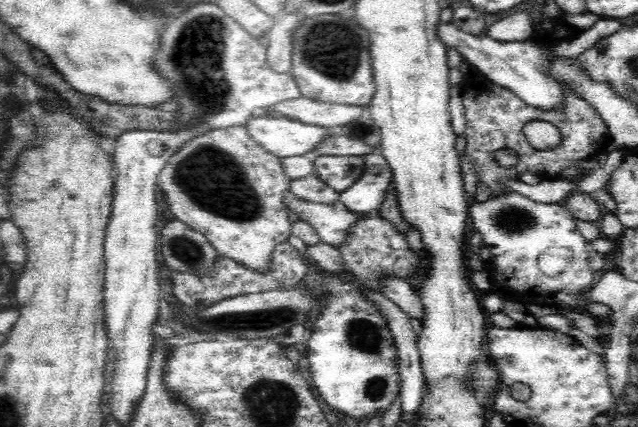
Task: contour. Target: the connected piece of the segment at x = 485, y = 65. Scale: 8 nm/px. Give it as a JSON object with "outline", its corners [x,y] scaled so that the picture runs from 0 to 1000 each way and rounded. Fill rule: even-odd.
{"outline":[[[942,42],[933,61],[912,75],[884,101],[876,98],[867,112],[850,112],[837,96],[781,96],[759,80],[737,80],[721,70],[707,54],[688,54],[685,80],[693,101],[705,115],[715,115],[727,141],[745,155],[768,190],[803,211],[815,225],[828,248],[850,253],[850,258],[873,258],[882,248],[884,225],[878,194],[862,173],[862,152],[871,138],[890,138],[908,131],[918,115],[925,115],[940,89],[966,77],[975,59],[962,42]]]}

